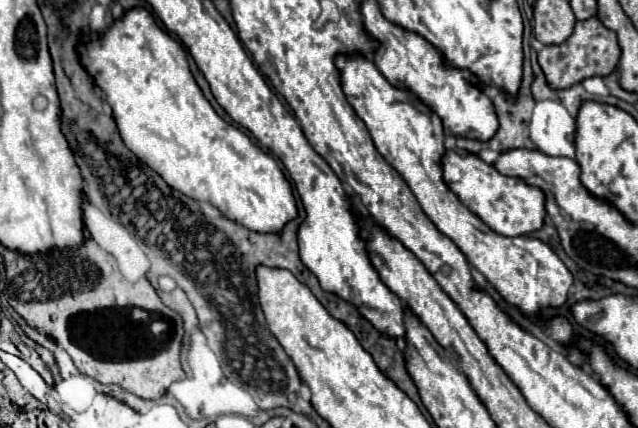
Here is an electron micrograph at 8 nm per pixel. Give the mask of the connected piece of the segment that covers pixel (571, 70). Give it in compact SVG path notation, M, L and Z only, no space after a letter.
M597 16L577 22L573 34L563 42L555 46L545 46L539 52L539 64L547 76L547 82L551 88L569 88L573 84L579 84L581 80L589 76L607 76L611 74L619 64L619 44L613 30L605 28Z

